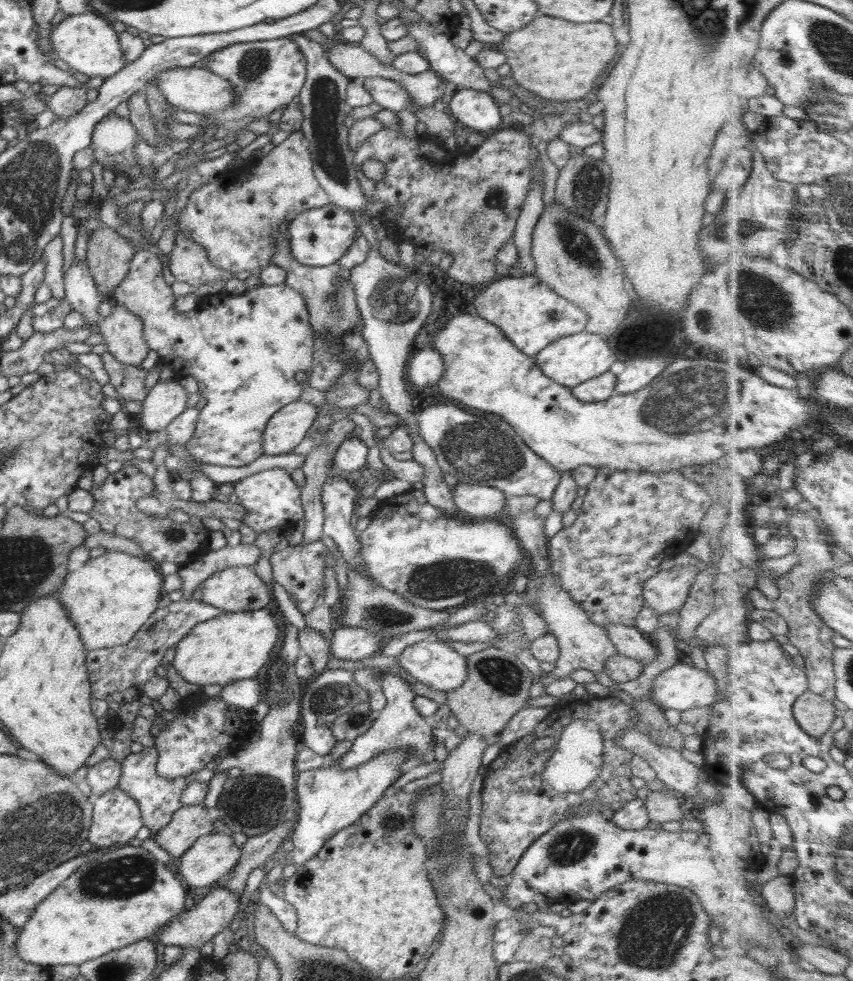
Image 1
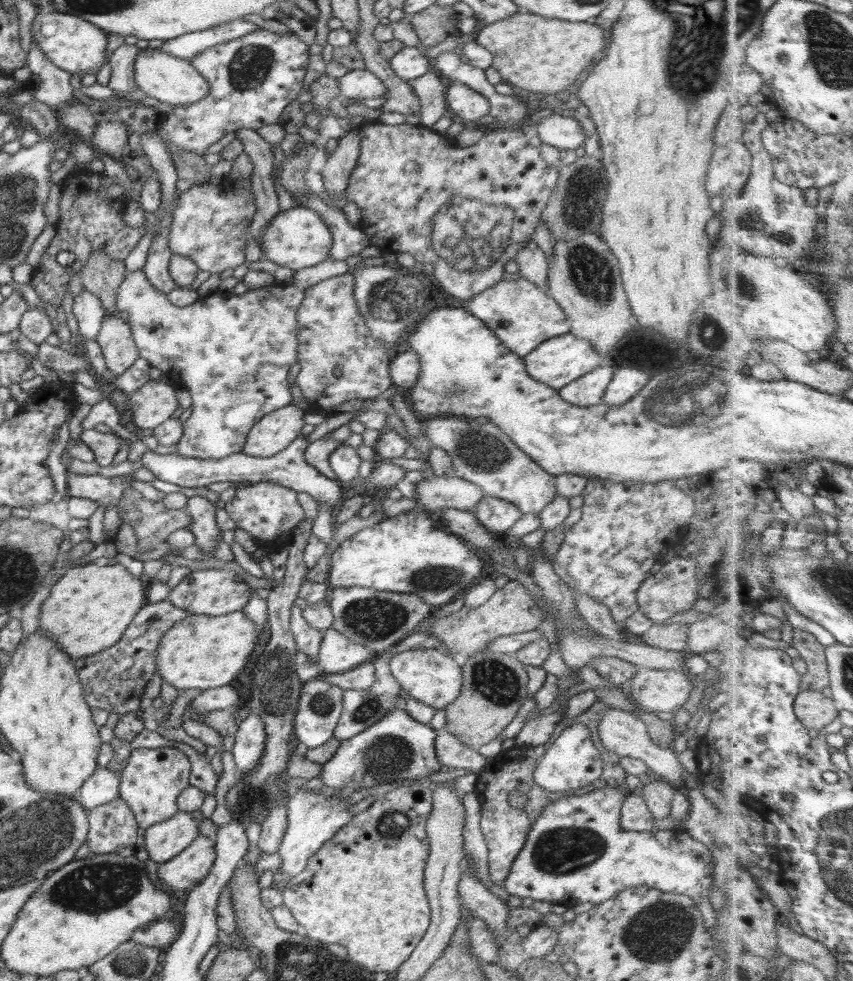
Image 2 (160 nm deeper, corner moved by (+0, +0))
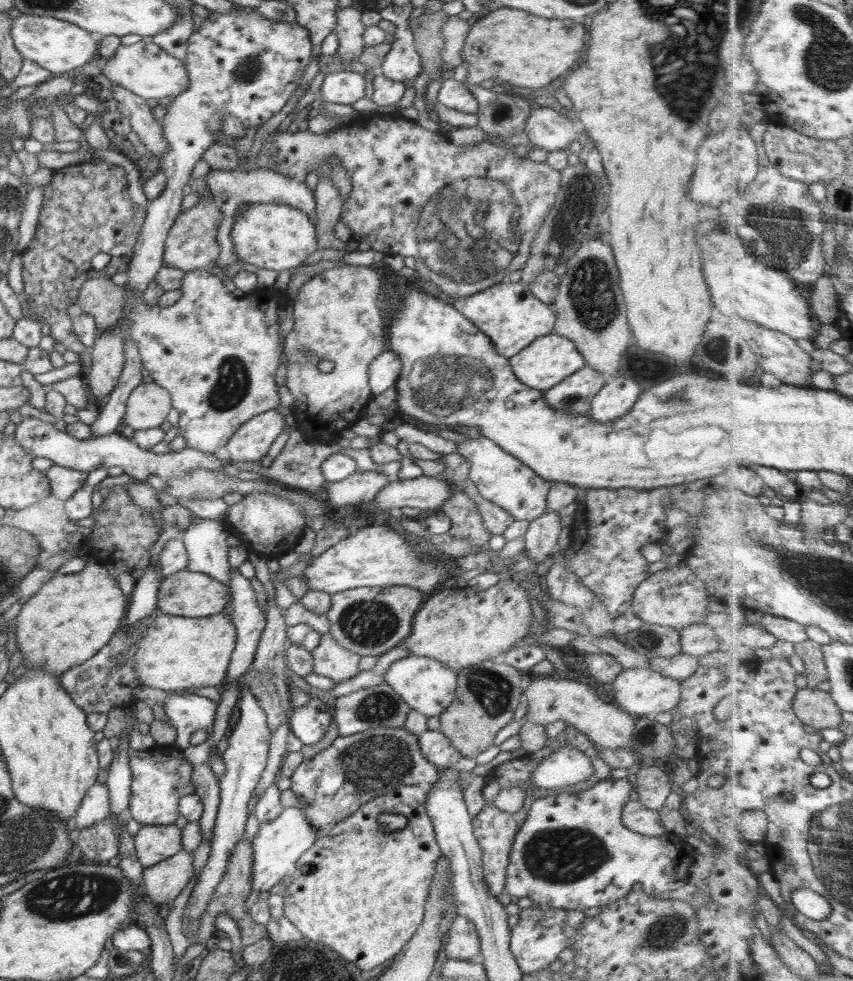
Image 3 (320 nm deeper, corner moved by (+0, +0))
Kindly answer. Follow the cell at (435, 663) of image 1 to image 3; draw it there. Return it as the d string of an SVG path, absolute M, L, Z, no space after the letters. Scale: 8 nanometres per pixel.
M408 654L391 662L383 677L410 709L426 717L439 716L456 699L457 673L433 658Z

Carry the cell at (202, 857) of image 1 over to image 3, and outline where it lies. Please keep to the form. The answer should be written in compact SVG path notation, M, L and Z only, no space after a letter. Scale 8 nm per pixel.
M180 850L174 856L158 862L154 866L144 867L143 879L145 894L157 904L169 903L186 888L192 876L193 852Z

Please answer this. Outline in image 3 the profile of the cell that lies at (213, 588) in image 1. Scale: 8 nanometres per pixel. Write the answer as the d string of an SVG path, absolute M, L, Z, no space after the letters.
M187 568L174 574L166 575L159 585L157 610L164 615L190 618L207 617L222 612L231 602L230 586L218 582L207 574L190 571Z

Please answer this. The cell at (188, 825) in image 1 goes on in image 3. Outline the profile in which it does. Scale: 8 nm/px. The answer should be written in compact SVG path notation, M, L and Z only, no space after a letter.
M142 825L133 838L140 864L154 866L183 850L181 829L169 825Z

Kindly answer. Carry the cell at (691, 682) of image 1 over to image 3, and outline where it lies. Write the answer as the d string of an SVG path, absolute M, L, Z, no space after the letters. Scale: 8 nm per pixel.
M650 668L622 669L622 672L606 687L613 696L612 703L635 717L642 715L653 717L657 713L672 711L681 700L681 682Z

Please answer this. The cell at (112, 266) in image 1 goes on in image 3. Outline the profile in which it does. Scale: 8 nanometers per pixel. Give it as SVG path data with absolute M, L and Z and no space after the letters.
M110 277L92 278L84 282L77 303L92 315L99 332L104 332L118 327L125 306L124 291Z

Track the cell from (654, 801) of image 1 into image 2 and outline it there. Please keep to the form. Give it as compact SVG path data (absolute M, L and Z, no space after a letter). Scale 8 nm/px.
M650 776L648 784L644 785L641 797L646 801L648 810L655 819L670 816L670 802L677 788L666 780Z

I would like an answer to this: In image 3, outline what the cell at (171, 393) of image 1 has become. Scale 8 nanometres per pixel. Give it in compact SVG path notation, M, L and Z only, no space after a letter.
M140 383L127 398L126 423L135 430L156 428L172 410L170 393L154 383Z

